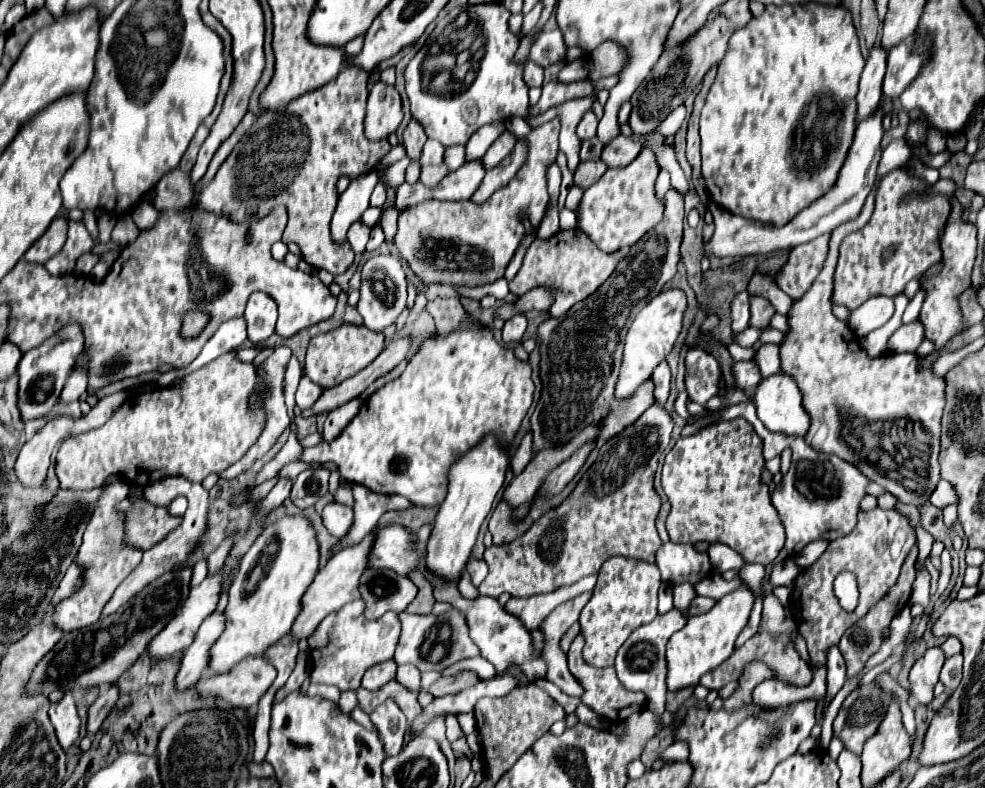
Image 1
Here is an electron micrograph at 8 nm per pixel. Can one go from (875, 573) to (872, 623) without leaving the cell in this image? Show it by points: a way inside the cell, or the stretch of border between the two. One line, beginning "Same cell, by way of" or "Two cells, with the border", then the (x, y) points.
Two cells, with the border (853, 626), (858, 621), (861, 621), (861, 618), (864, 618), (864, 615), (869, 613), (869, 610), (875, 607), (894, 585)

